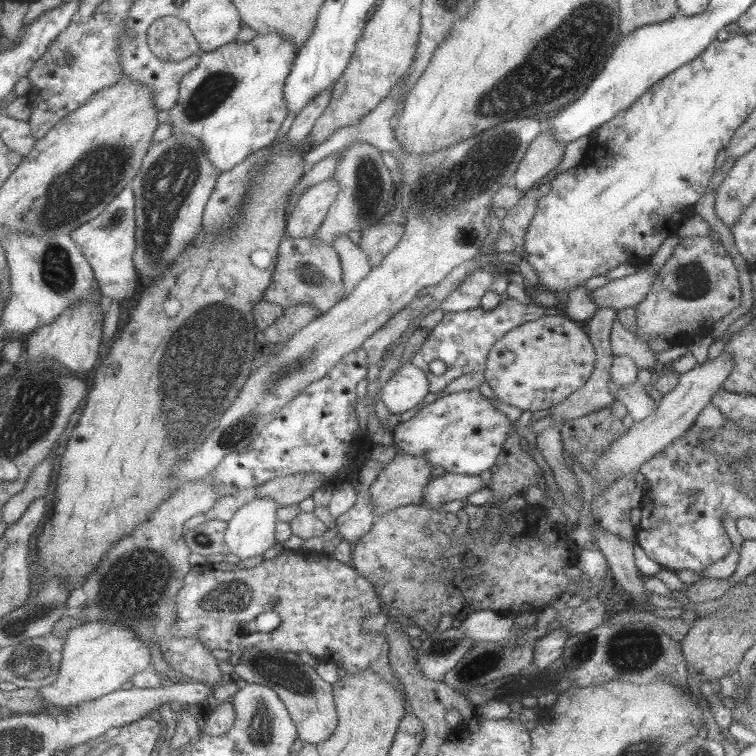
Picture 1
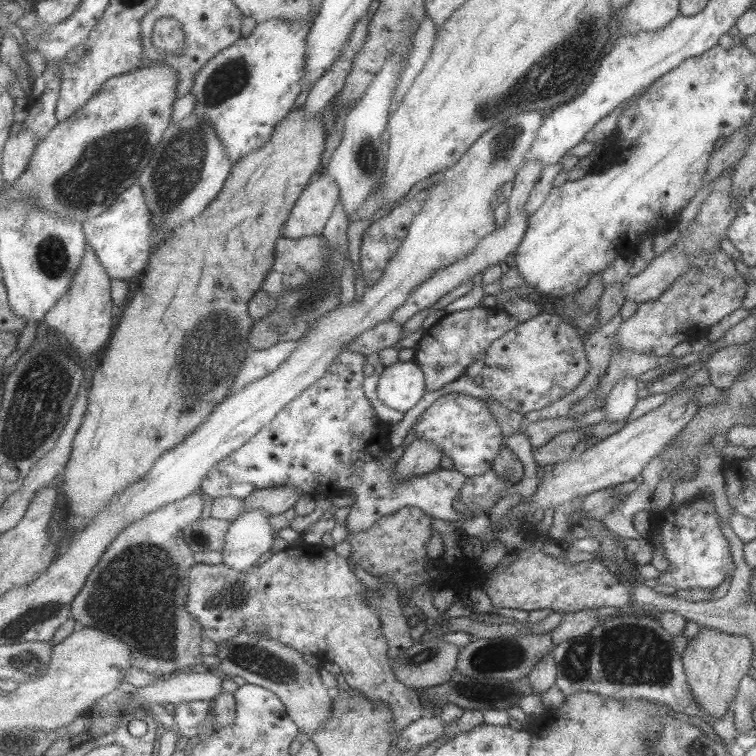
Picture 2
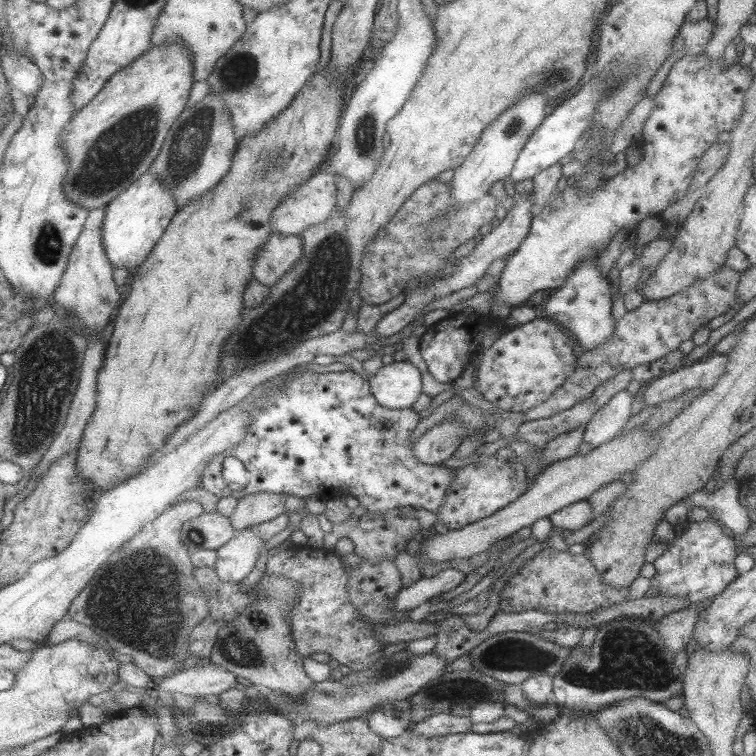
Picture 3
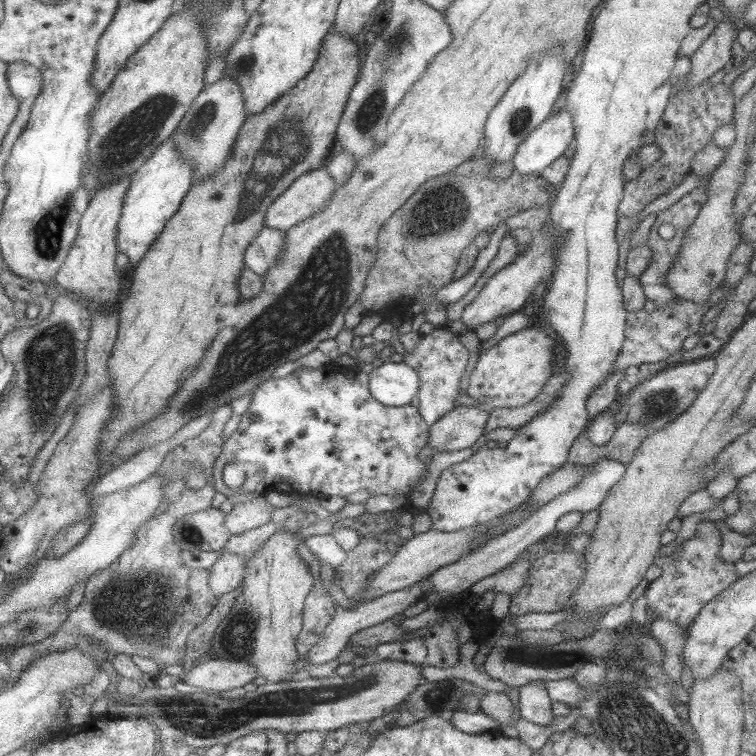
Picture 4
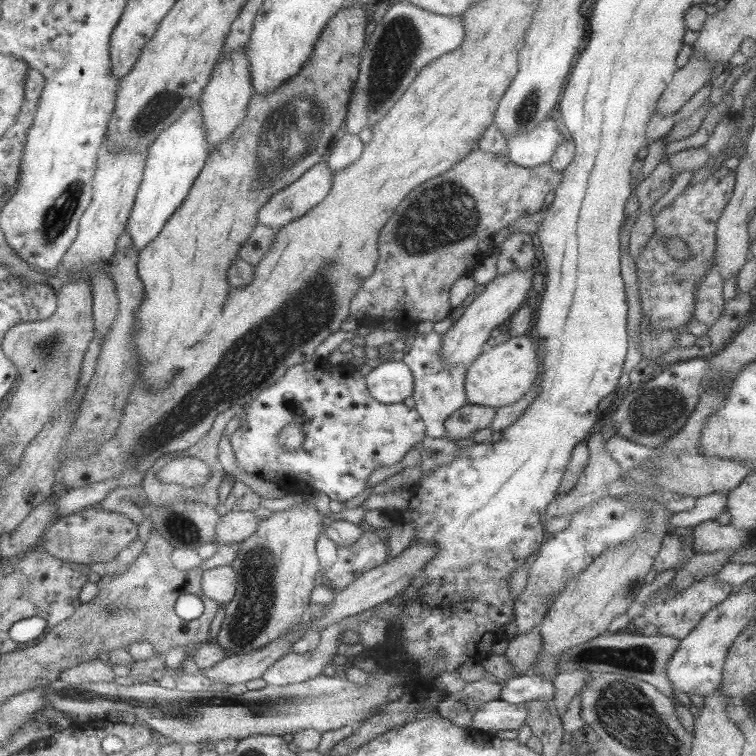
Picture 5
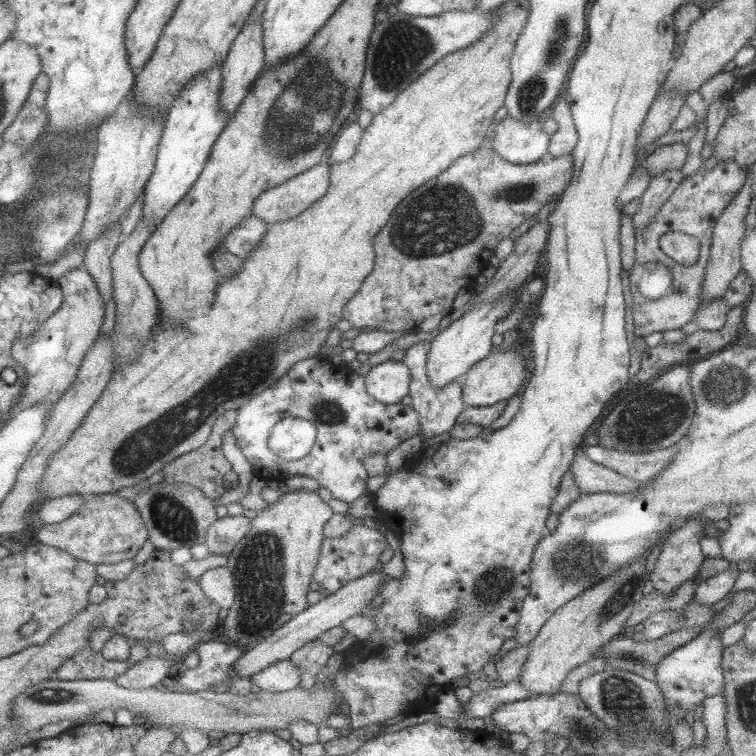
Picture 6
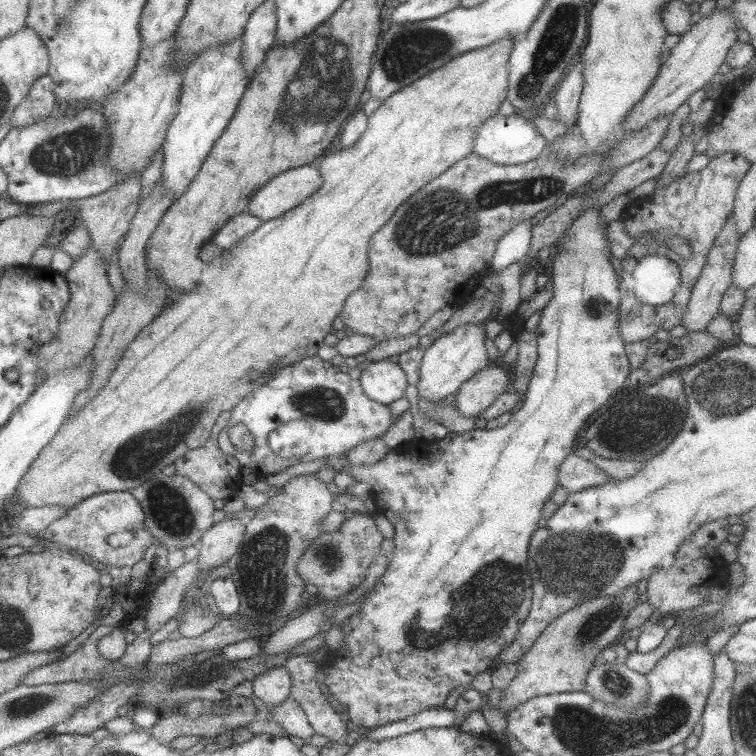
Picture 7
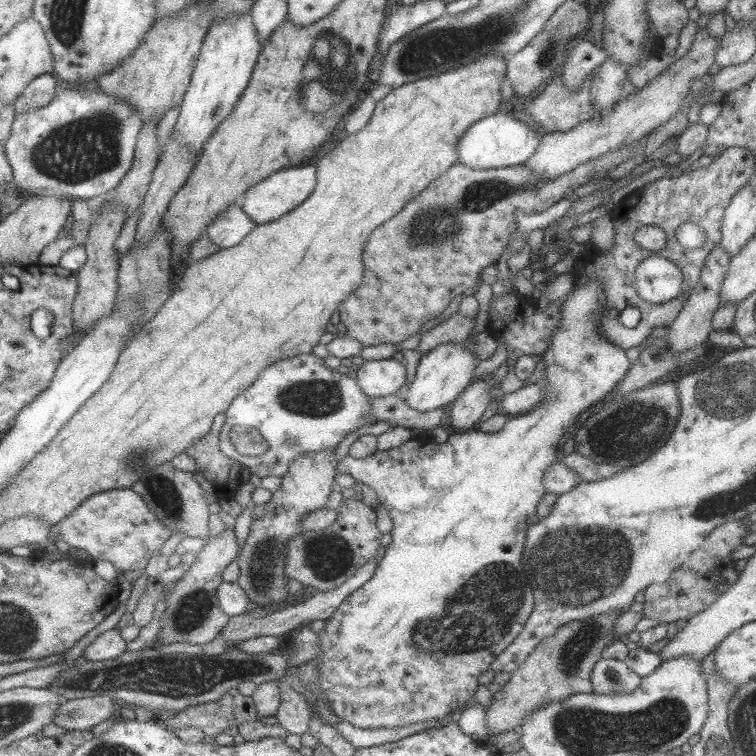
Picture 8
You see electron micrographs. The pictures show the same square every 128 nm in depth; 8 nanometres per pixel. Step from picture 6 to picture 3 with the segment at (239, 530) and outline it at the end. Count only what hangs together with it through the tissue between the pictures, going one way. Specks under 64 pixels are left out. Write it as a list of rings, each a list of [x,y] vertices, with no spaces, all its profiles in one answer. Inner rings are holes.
[[[259,492],[245,496],[232,517],[235,527],[242,530],[282,516],[288,510],[286,496],[287,494],[276,494],[276,492]]]

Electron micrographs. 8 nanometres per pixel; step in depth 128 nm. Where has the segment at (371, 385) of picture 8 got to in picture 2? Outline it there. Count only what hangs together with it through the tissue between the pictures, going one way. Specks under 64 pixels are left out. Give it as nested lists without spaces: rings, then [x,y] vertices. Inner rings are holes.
[[[416,360],[394,363],[386,368],[379,382],[379,398],[401,412],[410,412],[426,396],[427,374]]]

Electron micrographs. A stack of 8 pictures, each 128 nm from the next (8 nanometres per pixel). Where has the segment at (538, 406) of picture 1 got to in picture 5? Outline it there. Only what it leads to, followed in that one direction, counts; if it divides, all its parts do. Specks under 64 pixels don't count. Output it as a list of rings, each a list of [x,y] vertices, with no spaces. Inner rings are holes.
[[[530,334],[501,338],[498,344],[485,351],[469,365],[467,398],[470,403],[500,408],[520,400],[538,383],[541,376],[538,342]]]

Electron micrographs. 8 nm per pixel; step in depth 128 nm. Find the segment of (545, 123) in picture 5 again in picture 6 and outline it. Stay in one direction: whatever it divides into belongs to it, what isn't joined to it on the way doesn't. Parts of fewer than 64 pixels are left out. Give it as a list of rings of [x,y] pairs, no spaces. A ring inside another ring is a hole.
[[[504,118],[491,129],[487,146],[512,164],[530,164],[549,152],[551,134],[544,132],[540,121],[522,122]]]

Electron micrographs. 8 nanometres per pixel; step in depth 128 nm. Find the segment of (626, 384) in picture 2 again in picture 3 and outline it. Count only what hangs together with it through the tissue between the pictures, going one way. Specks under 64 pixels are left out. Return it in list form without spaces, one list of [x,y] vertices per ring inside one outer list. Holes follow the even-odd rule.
[[[625,389],[618,392],[590,419],[584,431],[584,442],[595,448],[621,434],[624,425],[632,419],[634,397]]]

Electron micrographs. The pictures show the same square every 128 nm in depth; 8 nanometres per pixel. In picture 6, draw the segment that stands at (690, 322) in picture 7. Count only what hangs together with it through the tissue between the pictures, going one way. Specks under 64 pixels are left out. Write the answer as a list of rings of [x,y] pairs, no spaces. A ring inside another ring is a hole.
[[[749,167],[748,176],[744,178],[742,190],[736,194],[732,202],[722,211],[718,218],[712,237],[711,255],[707,264],[706,277],[702,285],[700,300],[718,300],[723,298],[730,287],[730,283],[741,273],[742,270],[742,252],[741,244],[746,233],[747,224],[745,223],[750,203],[752,203],[752,170]]]

